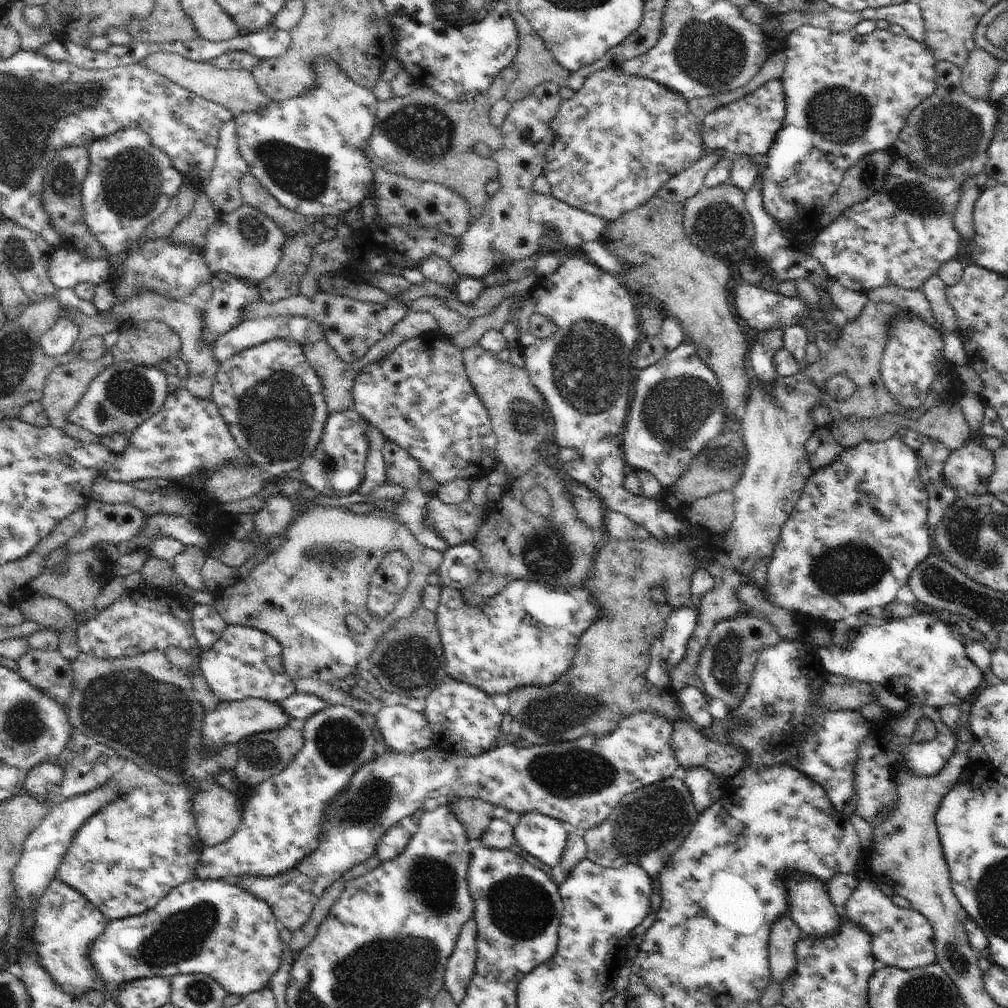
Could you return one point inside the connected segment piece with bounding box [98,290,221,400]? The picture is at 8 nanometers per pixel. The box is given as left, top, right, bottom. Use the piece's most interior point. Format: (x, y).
(187, 320)

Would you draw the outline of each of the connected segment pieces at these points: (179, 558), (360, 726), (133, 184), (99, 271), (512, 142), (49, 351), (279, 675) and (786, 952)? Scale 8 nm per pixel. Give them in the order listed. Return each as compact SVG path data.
M187 545L182 553L173 558L172 564L175 574L186 586L193 590L204 591L201 570L203 565L207 563L209 556L203 549L194 545Z
M330 705L307 718L301 734L304 736L304 748L284 770L280 771L280 774L246 788L248 796L245 799L241 797L243 819L238 830L226 842L202 848L200 860L194 868L196 878L226 881L248 874L256 878L270 878L292 870L300 860L318 848L318 836L330 800L346 789L350 778L356 770L360 770L360 766L364 766L377 756L374 752L376 738L368 722L358 712L342 705Z
M124 128L85 145L89 167L82 182L84 220L108 256L128 251L149 224L160 218L186 180L144 130Z
M58 248L48 266L48 278L60 289L74 289L80 283L98 285L108 281L110 262L106 257L90 258L80 250Z
M542 83L532 90L530 96L511 106L500 131L502 148L494 152L498 162L500 188L484 206L484 212L471 223L460 237L460 244L449 260L454 272L462 277L482 278L498 266L498 258L506 256L511 262L535 257L542 246L544 232L556 232L556 238L564 246L582 246L586 242L598 241L604 234L608 221L605 218L580 212L572 206L555 199L551 194L536 193L532 184L543 174L546 150L556 140L552 120L562 106L562 98L554 83Z
M62 314L58 324L54 326L40 338L40 346L44 353L56 359L62 354L68 352L70 346L73 345L74 338L80 334L80 328L66 316Z
M227 625L218 642L202 651L198 658L208 687L220 701L256 698L279 703L297 692L294 681L286 672L282 655L282 646L276 638L250 627Z
M789 914L780 916L772 928L769 936L769 962L771 978L774 982L784 982L786 976L792 976L796 970L796 942L800 940L802 930L792 920Z

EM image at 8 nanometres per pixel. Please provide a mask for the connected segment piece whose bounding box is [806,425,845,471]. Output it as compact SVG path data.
M829 425L821 429L814 429L812 438L806 443L806 450L810 468L813 471L824 466L830 466L840 454L845 450L844 446L840 446L837 440L832 438Z

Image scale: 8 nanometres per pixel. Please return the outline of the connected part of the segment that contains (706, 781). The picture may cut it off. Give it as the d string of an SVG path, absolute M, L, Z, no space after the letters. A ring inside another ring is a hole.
M690 768L686 771L684 782L692 795L696 810L701 813L716 802L722 795L722 787L717 776L707 768Z

